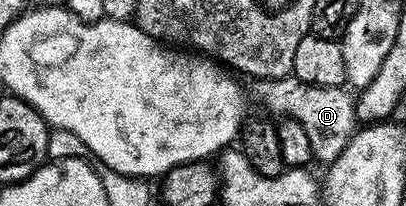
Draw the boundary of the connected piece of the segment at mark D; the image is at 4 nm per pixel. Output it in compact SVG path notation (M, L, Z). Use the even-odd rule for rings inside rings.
M293 77L259 79L253 86L255 93L266 102L267 109L275 111L275 116L289 117L300 121L300 125L304 125L304 130L308 133L308 141L312 141L314 159L322 162L323 165L329 165L336 157L340 157L340 153L346 148L359 126L355 96L345 86L308 85Z

